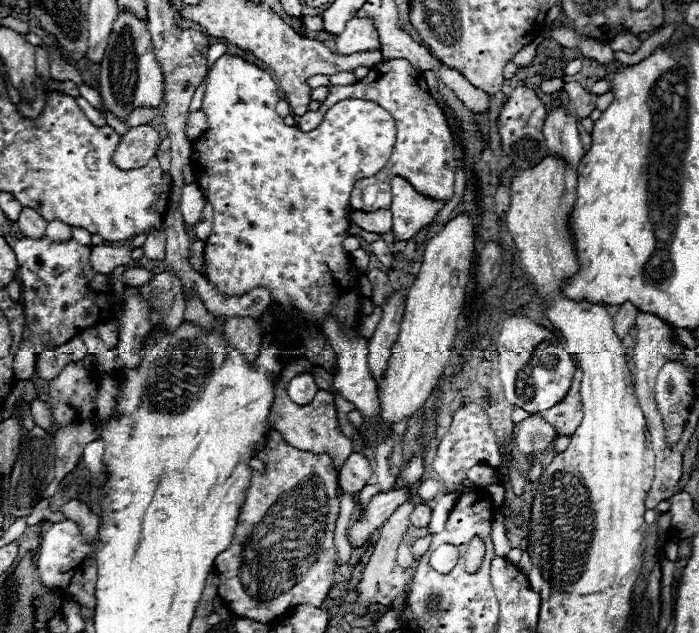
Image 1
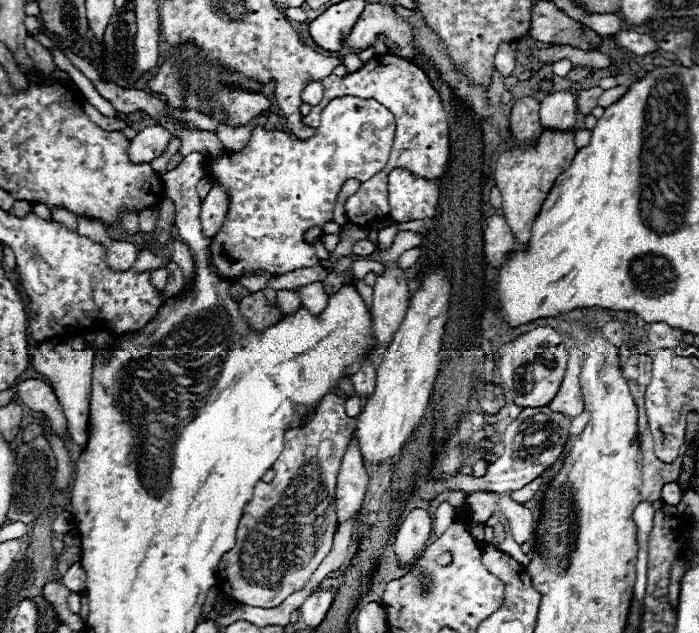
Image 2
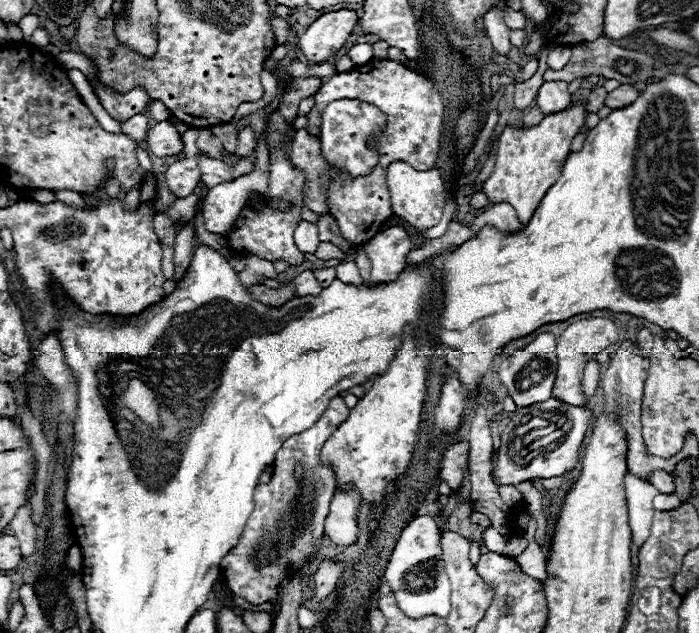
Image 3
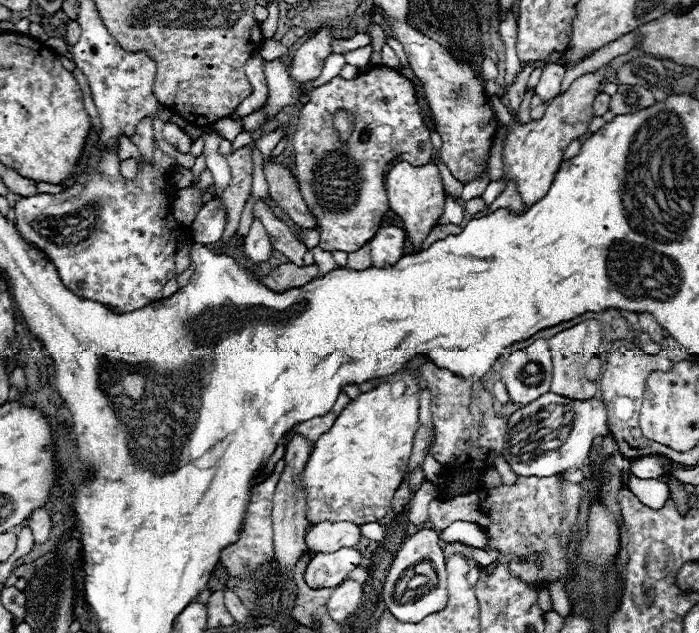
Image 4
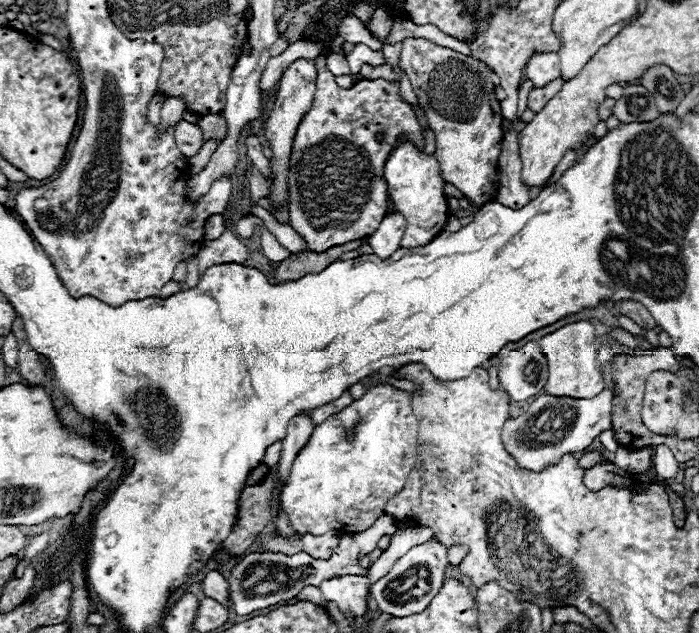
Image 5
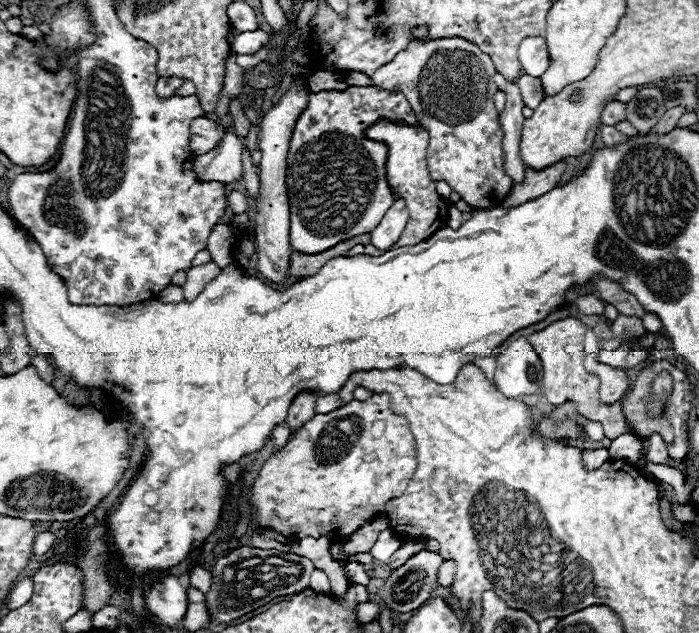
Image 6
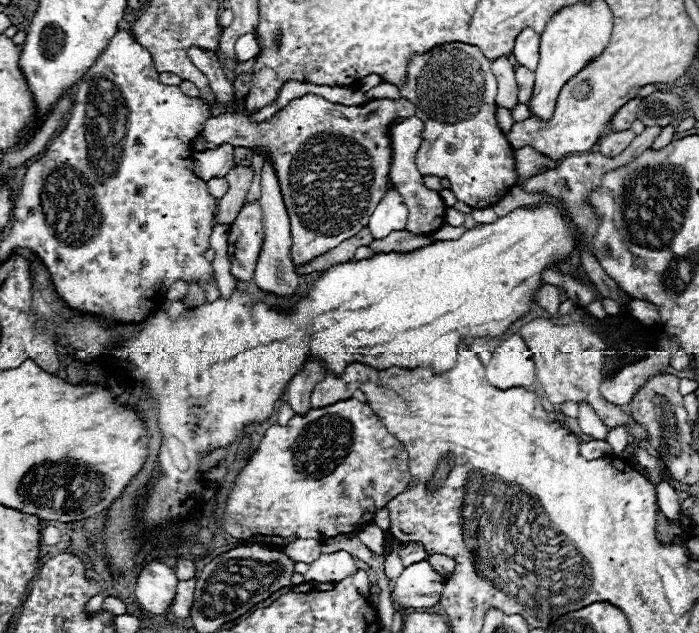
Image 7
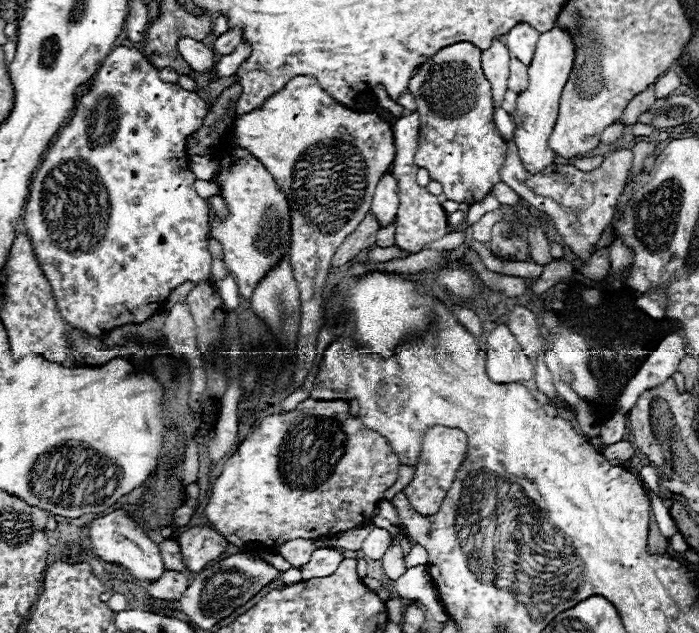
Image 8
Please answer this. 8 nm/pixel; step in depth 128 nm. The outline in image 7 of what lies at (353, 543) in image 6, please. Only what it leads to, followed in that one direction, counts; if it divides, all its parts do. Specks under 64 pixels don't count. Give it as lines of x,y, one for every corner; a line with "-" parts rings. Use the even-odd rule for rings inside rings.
368,524
364,526
364,530
358,532
358,538
362,540
362,544
374,554
374,556
382,556
384,554
384,530
376,524

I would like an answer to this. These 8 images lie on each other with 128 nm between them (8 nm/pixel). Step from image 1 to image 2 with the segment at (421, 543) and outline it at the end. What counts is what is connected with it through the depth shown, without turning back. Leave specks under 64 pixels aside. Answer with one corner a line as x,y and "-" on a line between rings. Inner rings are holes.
443,502
440,504
434,516
434,531
436,537
441,536
444,531
452,524
455,518
456,509
449,503

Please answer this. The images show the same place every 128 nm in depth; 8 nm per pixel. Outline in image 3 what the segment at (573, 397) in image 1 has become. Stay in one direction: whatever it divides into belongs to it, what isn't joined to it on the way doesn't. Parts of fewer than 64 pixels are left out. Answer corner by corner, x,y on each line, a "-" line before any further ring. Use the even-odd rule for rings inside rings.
588,318
574,322
568,326
558,338
556,338
556,352
558,352
558,370
556,370
556,382
552,388
552,394
560,398
562,402
584,406
588,402
588,396
582,392
582,362
590,360
590,352
596,354
602,348
610,346
610,340
618,338
616,326
606,318

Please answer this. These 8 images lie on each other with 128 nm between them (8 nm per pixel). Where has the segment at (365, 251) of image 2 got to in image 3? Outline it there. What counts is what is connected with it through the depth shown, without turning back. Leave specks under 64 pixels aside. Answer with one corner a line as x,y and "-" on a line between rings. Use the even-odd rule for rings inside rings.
324,214
324,216
320,216
320,220
314,222
314,224
318,226
318,238
320,238
320,242
332,242
332,244
338,246
342,252
348,252
348,254
352,254
352,252
356,250
356,246
350,246
346,240
340,238
338,226
336,226
336,222
334,222
332,216

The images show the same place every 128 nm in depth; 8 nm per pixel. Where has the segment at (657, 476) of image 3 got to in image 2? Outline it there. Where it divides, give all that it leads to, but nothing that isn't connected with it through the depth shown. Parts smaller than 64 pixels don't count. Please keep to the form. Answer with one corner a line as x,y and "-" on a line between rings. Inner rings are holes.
668,482
668,484
664,484
664,488
662,488
662,500
664,500
666,504
678,504
680,498
682,498
682,492
680,492
678,482

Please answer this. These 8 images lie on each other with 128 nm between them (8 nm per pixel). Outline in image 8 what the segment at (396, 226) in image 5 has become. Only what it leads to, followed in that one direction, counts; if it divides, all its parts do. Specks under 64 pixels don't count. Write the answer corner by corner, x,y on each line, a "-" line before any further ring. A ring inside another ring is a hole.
386,172
374,190
374,198
372,198
372,212
376,214
380,226
386,226
394,220
396,212
398,212
398,186
396,186
396,178
392,176
392,172

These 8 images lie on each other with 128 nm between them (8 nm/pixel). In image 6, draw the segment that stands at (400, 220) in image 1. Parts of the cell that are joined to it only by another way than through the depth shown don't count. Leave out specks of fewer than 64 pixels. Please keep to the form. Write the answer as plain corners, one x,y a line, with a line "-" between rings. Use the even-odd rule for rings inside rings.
380,120
364,130
364,134
372,140
382,140
388,146
388,162
386,162
386,178
392,186
392,192
396,198
404,198
410,220
398,240
400,246
416,244
426,238
430,238
436,230
442,230
448,222
448,204
444,198
438,196
436,184
430,178
428,166
426,166
426,148
428,148
428,132
424,126
408,126
408,124
394,124

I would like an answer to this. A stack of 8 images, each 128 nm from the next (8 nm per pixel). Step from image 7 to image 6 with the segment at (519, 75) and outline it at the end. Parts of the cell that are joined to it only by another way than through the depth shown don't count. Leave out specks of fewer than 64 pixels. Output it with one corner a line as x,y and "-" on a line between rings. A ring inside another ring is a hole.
520,74
516,84
520,86
520,92
522,92
522,100
528,108
536,108
542,100
544,100
544,92
542,92
542,82
540,78
534,78
534,76
528,76
528,74

